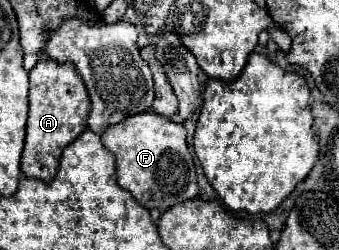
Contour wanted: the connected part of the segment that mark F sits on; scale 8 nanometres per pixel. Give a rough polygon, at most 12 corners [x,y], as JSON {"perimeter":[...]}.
{"perimeter":[[140,112],[102,132],[144,208],[218,198],[184,124]]}

